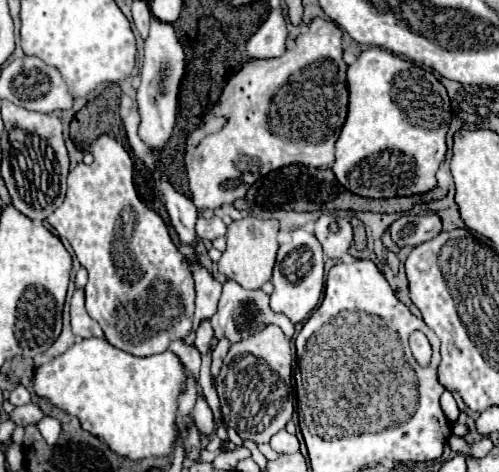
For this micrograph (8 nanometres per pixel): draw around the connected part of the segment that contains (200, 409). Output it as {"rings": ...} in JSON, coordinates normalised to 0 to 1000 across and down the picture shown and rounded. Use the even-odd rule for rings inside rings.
{"rings":[[[405,837],[393,841],[389,900],[401,913],[401,922],[425,922],[425,913],[429,913],[429,875],[425,875],[417,850]]]}

